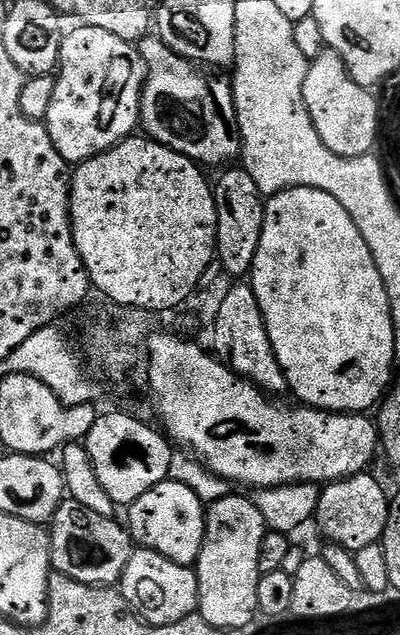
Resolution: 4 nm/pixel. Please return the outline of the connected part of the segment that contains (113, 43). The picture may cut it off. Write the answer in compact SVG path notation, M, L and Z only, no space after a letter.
M84 25L70 30L61 46L61 61L55 75L55 93L51 97L51 109L47 109L45 128L51 133L55 149L70 165L85 163L104 151L110 151L138 130L141 122L141 91L145 87L145 63L134 44L107 33L107 29L95 29Z

